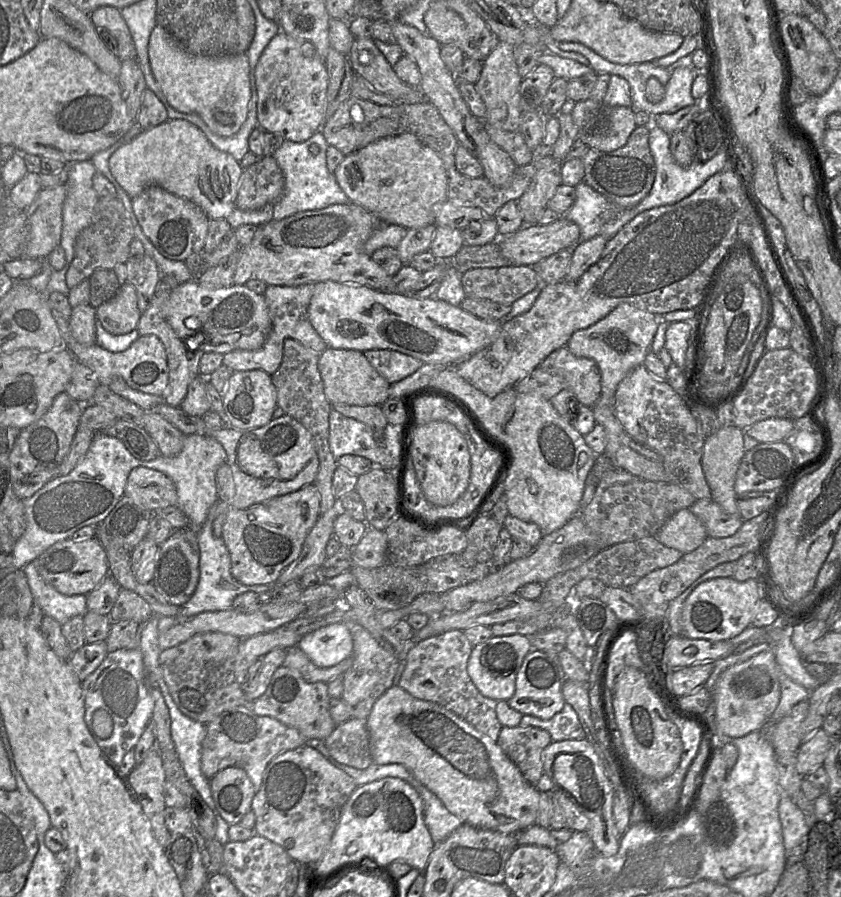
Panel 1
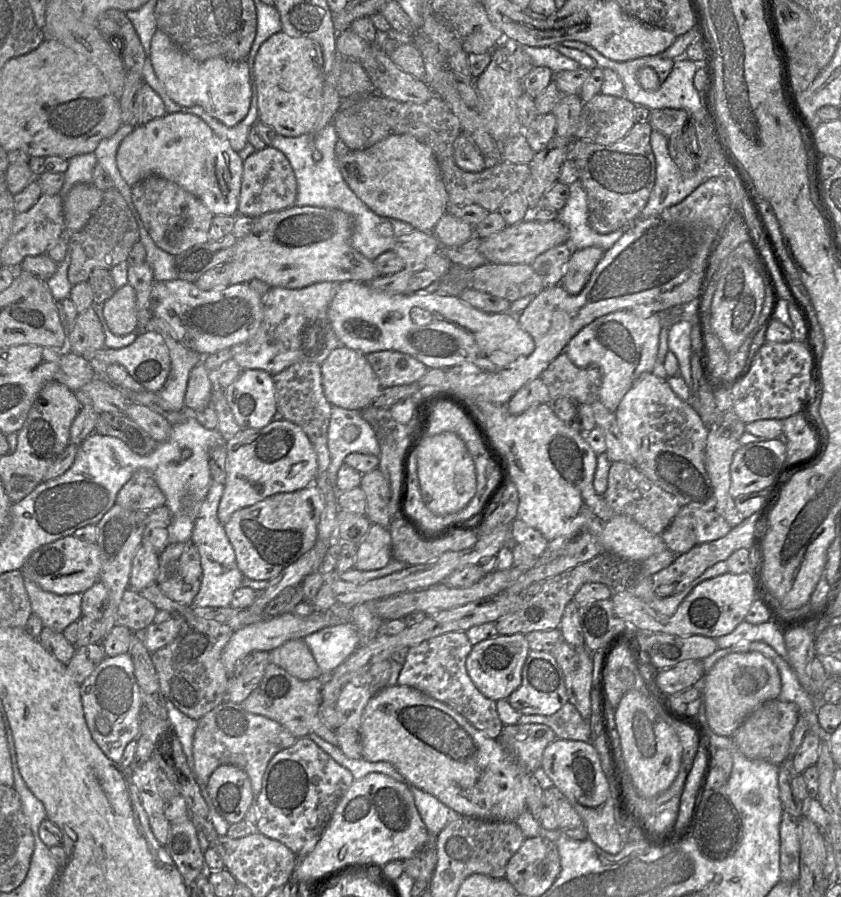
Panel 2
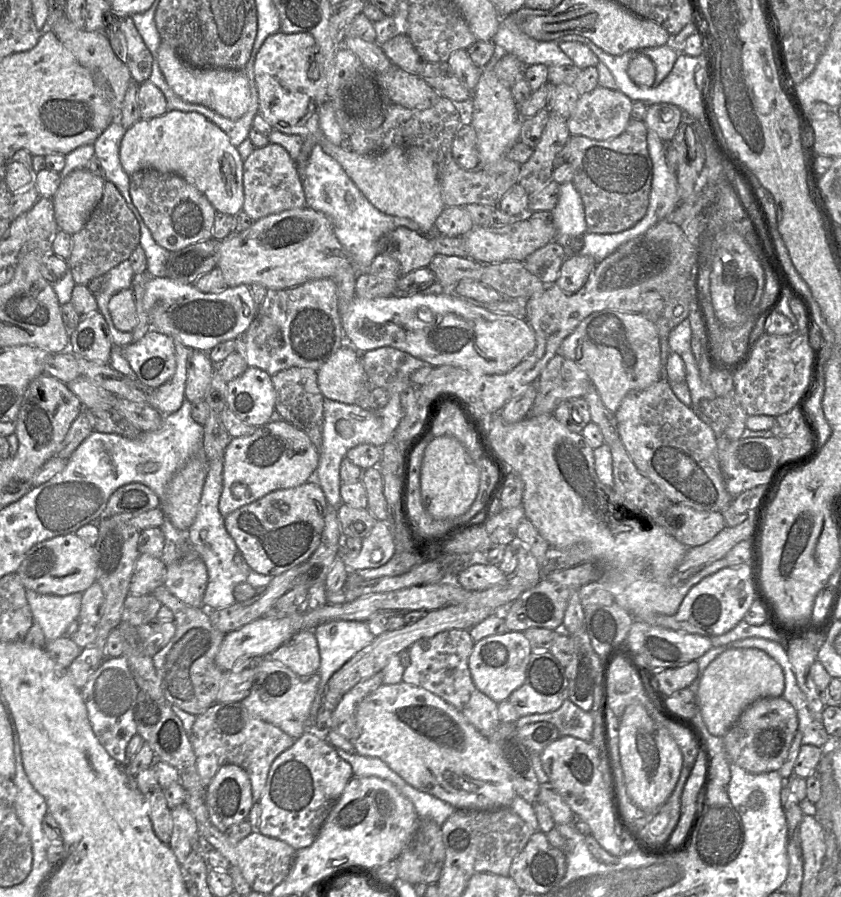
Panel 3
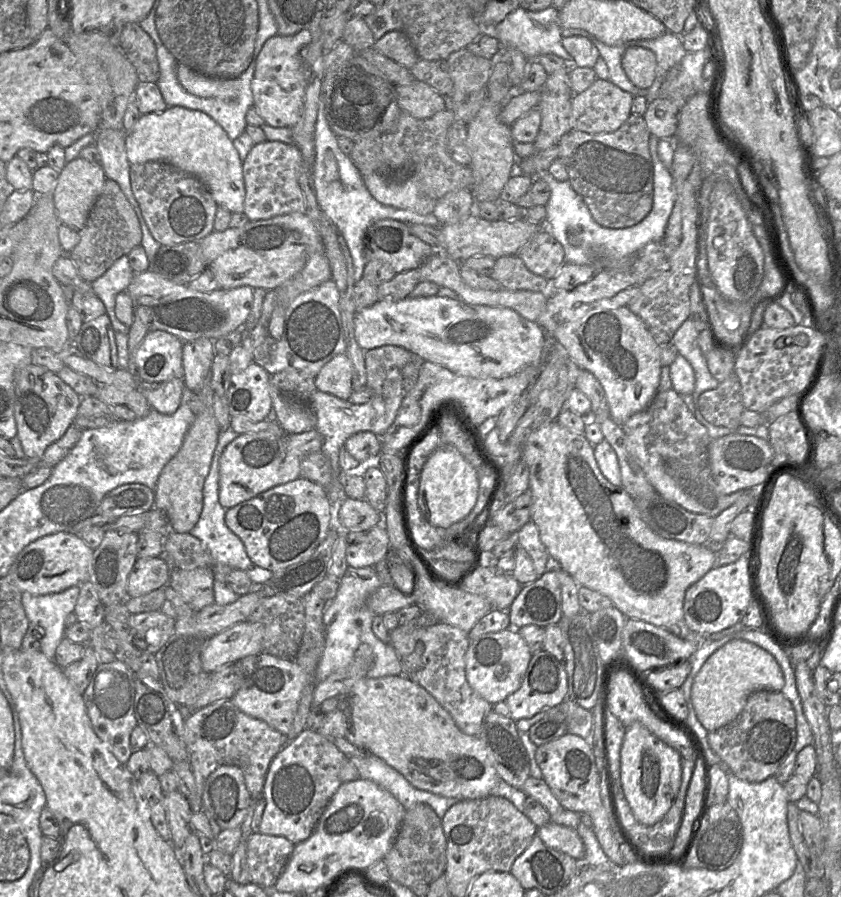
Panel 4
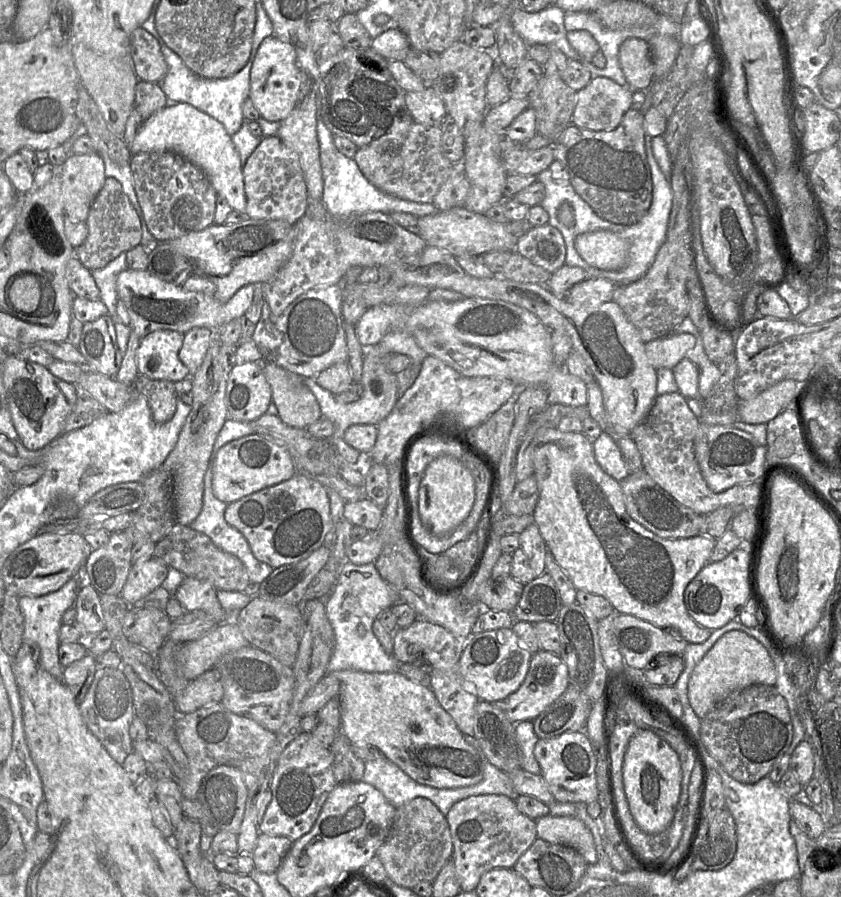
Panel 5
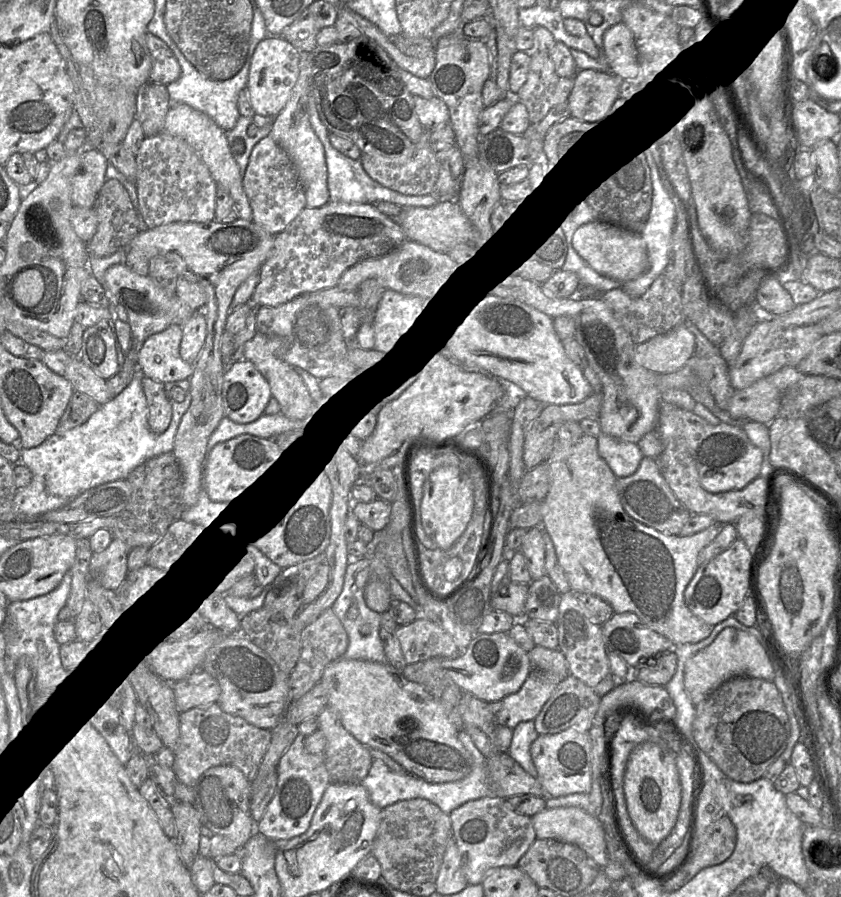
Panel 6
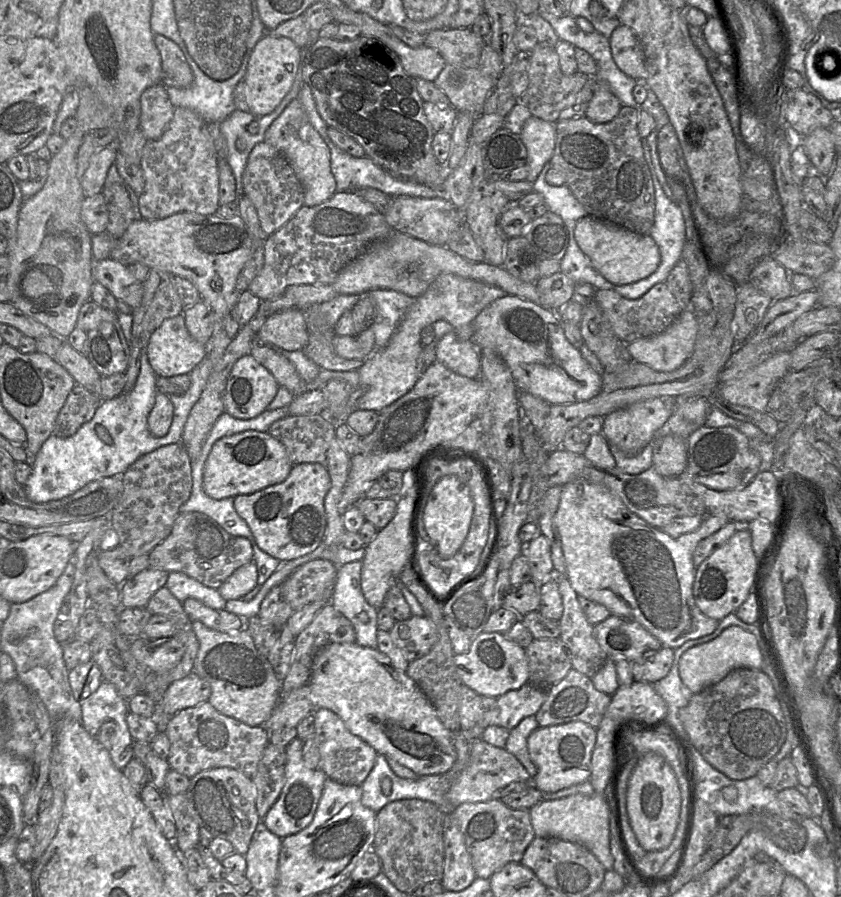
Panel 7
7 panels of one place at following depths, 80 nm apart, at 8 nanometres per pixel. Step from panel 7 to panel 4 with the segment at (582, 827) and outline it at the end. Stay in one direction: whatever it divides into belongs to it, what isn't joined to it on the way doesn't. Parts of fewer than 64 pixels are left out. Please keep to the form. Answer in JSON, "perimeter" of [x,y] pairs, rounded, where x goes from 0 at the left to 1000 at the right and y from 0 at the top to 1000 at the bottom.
{"perimeter":[[[653,916],[639,924],[637,931],[650,943],[668,949],[683,958],[694,954],[693,939],[681,923]]]}

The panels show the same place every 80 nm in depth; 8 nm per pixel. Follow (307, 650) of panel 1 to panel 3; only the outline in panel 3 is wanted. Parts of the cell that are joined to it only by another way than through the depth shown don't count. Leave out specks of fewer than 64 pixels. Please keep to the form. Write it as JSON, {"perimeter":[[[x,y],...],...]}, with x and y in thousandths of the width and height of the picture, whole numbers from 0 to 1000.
{"perimeter":[[[427,692],[388,693],[372,703],[380,732],[378,746],[380,763],[369,792],[370,808],[379,788],[384,786],[384,775],[392,755],[446,712],[438,701],[436,695]]]}

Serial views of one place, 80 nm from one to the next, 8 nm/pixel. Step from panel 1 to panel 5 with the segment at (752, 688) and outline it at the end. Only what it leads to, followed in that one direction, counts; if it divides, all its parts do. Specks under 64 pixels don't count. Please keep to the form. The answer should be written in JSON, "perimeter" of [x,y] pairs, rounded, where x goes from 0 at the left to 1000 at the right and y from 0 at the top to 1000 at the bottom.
{"perimeter":[[[880,702],[859,708],[822,750],[818,779],[826,796],[838,800],[866,775],[897,763],[922,765],[924,750],[912,724],[898,711]]]}

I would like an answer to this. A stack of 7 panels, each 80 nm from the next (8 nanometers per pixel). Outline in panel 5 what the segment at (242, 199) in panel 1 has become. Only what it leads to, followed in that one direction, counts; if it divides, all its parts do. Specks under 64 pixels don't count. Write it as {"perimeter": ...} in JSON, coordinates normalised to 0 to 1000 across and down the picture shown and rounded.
{"perimeter":[[[312,153],[288,188],[294,222],[291,235],[294,243],[338,245],[350,251],[364,239],[366,214],[356,174],[332,153]]]}

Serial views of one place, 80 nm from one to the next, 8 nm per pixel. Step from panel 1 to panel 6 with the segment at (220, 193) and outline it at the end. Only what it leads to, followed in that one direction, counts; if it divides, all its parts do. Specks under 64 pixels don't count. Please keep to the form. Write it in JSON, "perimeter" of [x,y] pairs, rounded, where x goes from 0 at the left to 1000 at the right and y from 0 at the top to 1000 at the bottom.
{"perimeter":[[[206,116],[195,135],[194,146],[205,152],[219,155],[238,174],[239,178],[247,186],[251,196],[258,207],[266,210],[277,223],[277,232],[284,243],[294,246],[300,245],[300,232],[289,210],[289,202],[284,185],[275,169],[269,149],[249,129],[232,123],[222,116]]]}

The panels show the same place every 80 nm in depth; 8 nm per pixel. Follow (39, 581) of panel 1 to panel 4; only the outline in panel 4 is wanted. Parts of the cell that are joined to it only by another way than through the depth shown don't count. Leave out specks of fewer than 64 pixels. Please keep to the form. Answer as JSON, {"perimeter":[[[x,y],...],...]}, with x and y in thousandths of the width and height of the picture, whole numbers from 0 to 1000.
{"perimeter":[[[95,652],[70,661],[38,663],[29,660],[26,662],[26,673],[34,691],[34,701],[51,700],[48,726],[58,736],[64,737],[67,724],[77,710],[77,691],[81,685],[88,682],[94,660]]]}

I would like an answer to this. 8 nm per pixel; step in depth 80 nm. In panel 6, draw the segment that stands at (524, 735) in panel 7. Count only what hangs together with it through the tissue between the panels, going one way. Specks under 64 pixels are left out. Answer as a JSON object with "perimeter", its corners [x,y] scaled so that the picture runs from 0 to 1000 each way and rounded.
{"perimeter":[[[624,804],[615,807],[609,814],[609,825],[604,834],[604,841],[629,864],[639,867],[639,858],[630,842],[630,833],[640,822],[634,804]]]}

